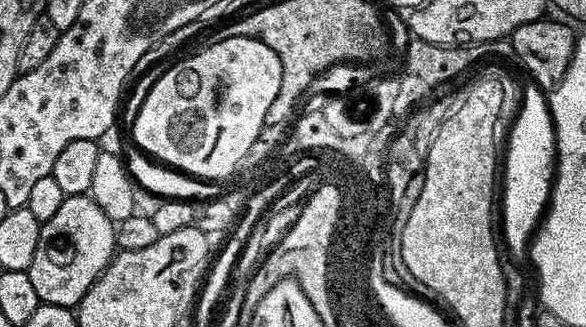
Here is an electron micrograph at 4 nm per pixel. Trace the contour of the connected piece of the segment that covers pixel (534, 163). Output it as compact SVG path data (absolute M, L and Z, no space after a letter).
M529 85L509 135L507 167L503 169L503 229L510 249L517 255L528 248L546 212L556 168L556 129L548 100L540 86Z

